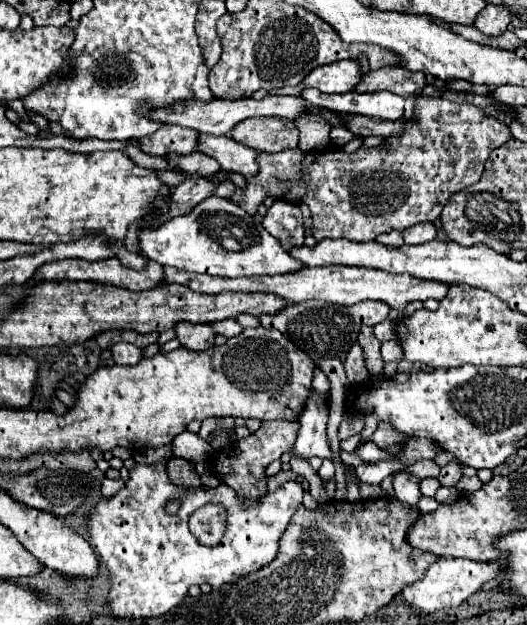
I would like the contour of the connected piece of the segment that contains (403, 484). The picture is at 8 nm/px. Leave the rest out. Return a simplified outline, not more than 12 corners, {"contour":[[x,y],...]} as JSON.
{"contour":[[410,473],[394,477],[396,497],[416,505],[420,499],[418,477]]}

